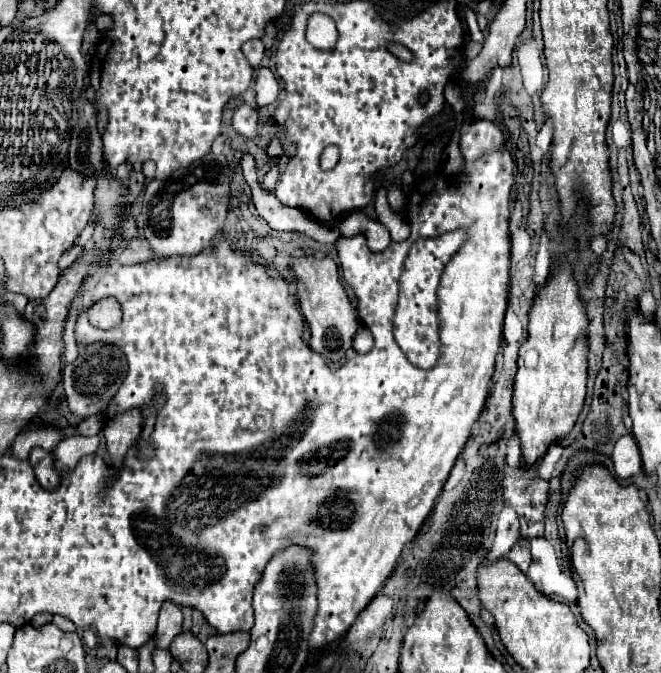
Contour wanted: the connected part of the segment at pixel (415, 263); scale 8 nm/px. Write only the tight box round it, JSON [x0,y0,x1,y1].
[393,230,467,368]

